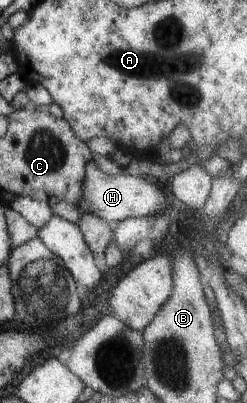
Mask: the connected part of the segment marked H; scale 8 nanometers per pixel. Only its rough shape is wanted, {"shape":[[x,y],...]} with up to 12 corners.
{"shape":[[86,162],[81,213],[112,225],[163,213],[163,191]]}

